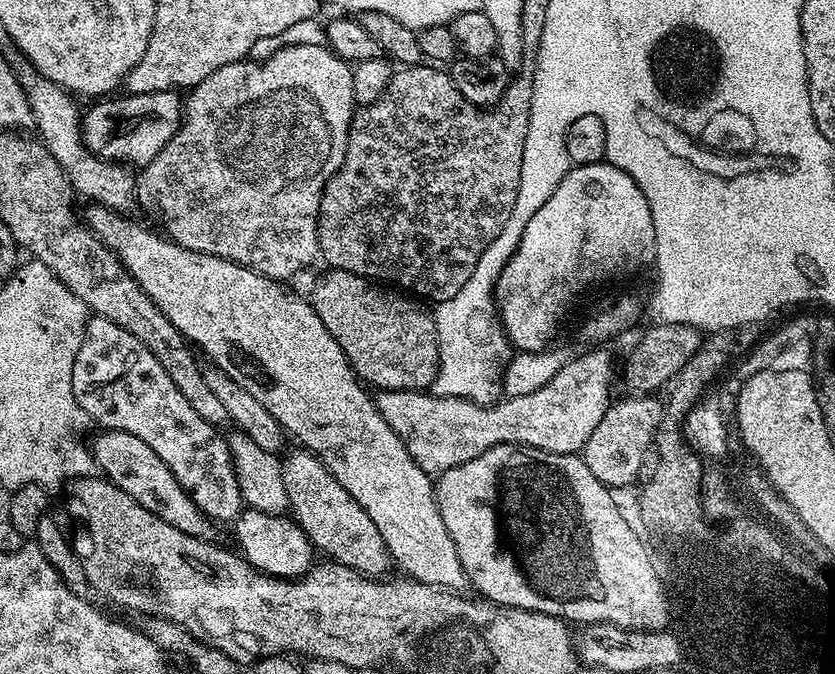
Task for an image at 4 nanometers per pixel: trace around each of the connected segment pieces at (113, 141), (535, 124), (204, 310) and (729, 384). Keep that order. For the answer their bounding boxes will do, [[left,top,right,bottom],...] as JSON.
[[81,91,182,165],[431,106,570,404],[82,207,466,590],[683,344,802,452]]

